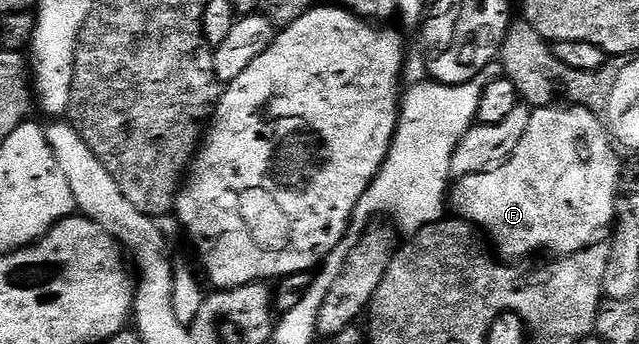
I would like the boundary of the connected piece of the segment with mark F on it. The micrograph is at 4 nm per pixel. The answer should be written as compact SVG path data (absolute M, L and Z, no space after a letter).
M552 105L549 107L541 107L532 110L531 120L529 121L529 129L525 129L525 137L521 137L521 141L517 145L517 149L513 149L513 153L505 162L499 166L491 168L490 171L482 171L481 173L473 173L466 175L464 179L455 179L453 186L449 191L449 207L458 218L467 220L468 223L475 224L476 228L488 240L489 238L495 242L494 250L498 252L504 260L507 261L523 261L528 257L535 257L538 251L548 251L546 254L551 257L568 255L569 253L577 253L586 247L592 247L594 243L604 242L603 234L612 230L617 214L617 206L615 207L615 198L621 192L621 163L619 167L619 159L616 148L612 146L612 138L607 133L607 128L599 122L598 117L594 113L587 110L586 107L577 107L574 105Z

